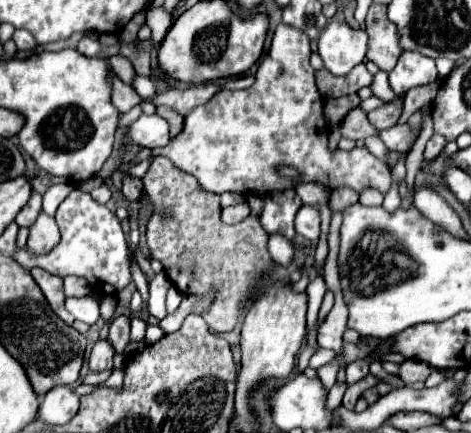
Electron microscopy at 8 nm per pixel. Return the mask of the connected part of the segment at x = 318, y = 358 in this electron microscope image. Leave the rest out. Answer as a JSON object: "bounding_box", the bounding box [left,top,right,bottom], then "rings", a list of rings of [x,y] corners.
{"bounding_box":[309,349,335,369],"rings":[[[319,349],[319,351],[311,357],[311,363],[309,363],[309,365],[315,369],[315,367],[321,367],[321,365],[333,361],[333,359],[335,359],[335,351],[331,351],[331,349]]]}

